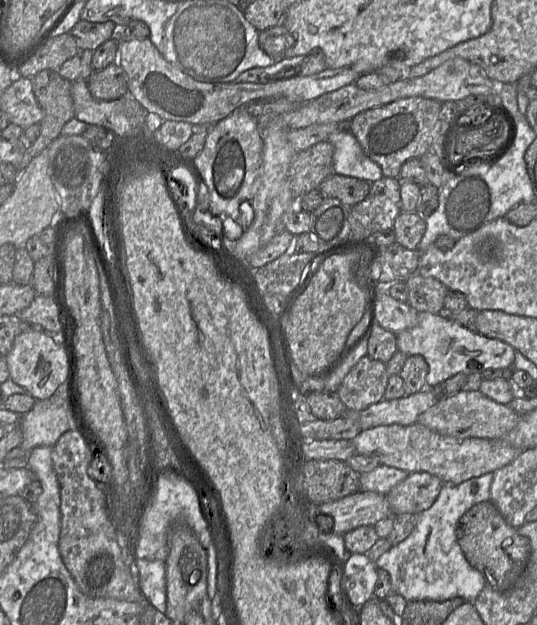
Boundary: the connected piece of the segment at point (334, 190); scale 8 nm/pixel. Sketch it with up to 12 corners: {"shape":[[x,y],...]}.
{"shape":[[338,175],[319,186],[325,198],[352,207],[369,194],[371,183]]}

